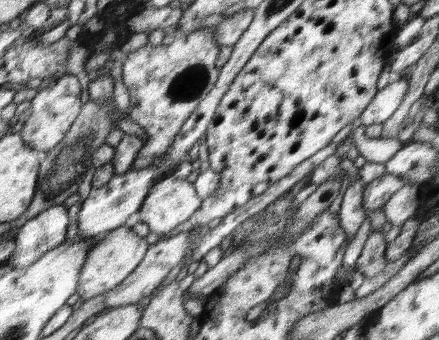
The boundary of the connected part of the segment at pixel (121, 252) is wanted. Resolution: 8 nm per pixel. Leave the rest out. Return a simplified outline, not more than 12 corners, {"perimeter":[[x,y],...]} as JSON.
{"perimeter":[[125,224],[94,242],[77,293],[112,291],[136,270],[146,239]]}

